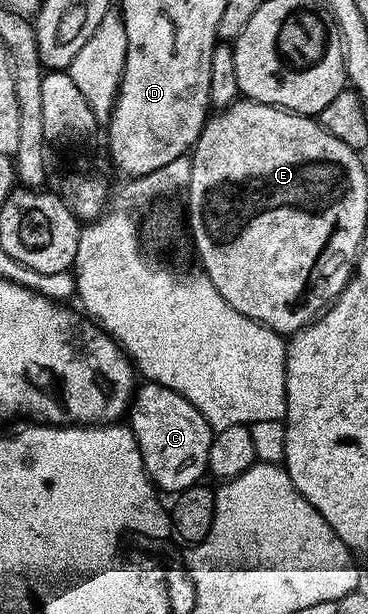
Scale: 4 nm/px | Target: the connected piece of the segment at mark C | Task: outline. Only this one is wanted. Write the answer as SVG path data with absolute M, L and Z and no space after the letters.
M140 383L131 397L129 427L135 436L135 447L143 459L144 473L160 493L178 494L204 479L213 429L211 423L199 413L197 406L190 404L181 394L160 384Z

